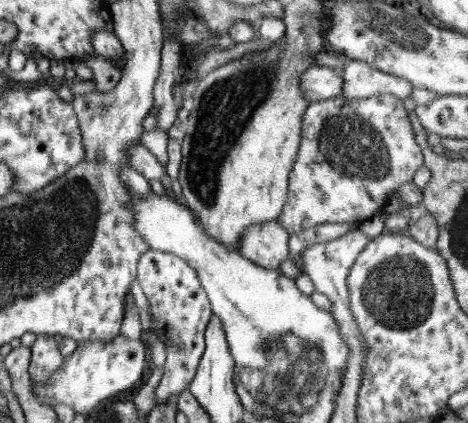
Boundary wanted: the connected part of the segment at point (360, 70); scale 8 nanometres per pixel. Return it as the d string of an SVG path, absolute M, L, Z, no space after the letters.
M351 60L343 69L343 93L345 98L359 98L379 93L391 94L401 99L411 97L413 84L409 80L387 74L367 62Z

